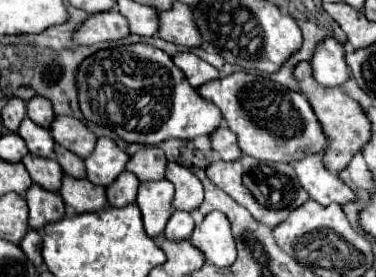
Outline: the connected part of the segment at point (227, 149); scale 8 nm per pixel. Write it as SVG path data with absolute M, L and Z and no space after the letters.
M219 128L211 136L211 142L213 142L213 150L221 154L221 160L231 162L231 160L243 156L243 152L239 150L239 144L237 144L237 138L229 128Z

